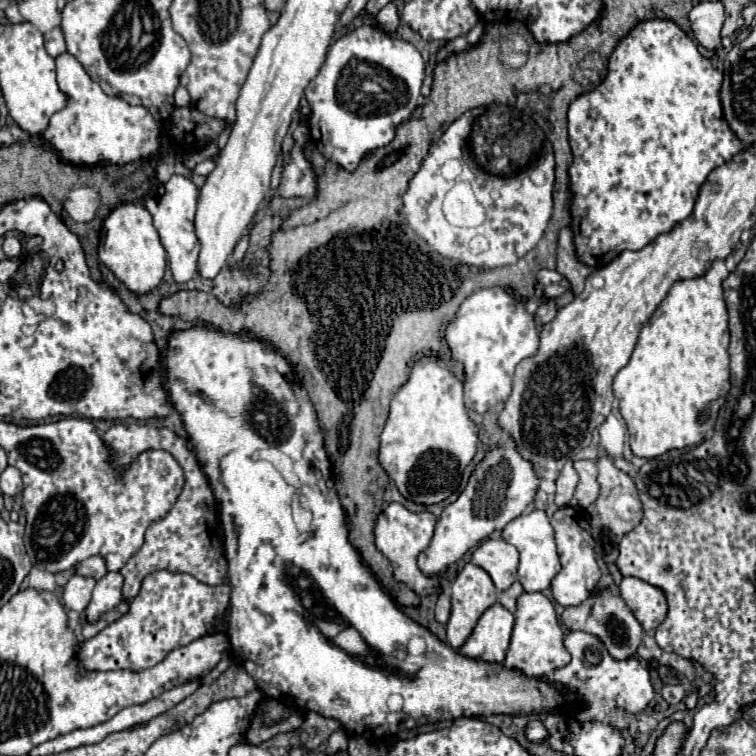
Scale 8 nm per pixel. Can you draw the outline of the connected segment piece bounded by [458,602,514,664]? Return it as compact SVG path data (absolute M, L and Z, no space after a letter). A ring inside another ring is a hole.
M496 602L482 614L472 636L458 652L468 658L500 664L506 658L512 628L514 628L514 614L510 614L500 602Z

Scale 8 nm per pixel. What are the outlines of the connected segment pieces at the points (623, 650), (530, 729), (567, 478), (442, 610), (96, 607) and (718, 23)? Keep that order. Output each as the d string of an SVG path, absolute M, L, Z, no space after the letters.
M612 590L596 592L594 596L590 596L580 606L566 608L562 614L562 622L570 630L584 630L584 632L598 636L604 642L604 646L608 648L610 656L614 656L616 660L624 660L624 658L634 656L640 642L642 642L642 634L644 634L640 622L636 622L634 614L628 610L624 600L620 596L616 596Z
M534 720L534 722L530 722L530 724L526 726L526 738L528 738L528 740L540 742L540 740L544 740L546 736L548 736L548 732L546 732L546 728L544 728L544 724L542 724L540 720Z
M568 460L564 464L564 470L560 472L558 480L556 480L556 504L562 508L562 506L568 506L570 500L572 500L572 494L578 486L578 474L572 466L572 460Z
M440 594L438 602L436 602L436 620L440 624L446 624L450 618L450 596L448 594Z
M108 572L104 578L96 582L92 600L84 610L84 618L88 618L88 622L96 622L100 614L118 606L120 600L122 600L122 576L120 572Z
M700 2L690 12L690 24L694 30L696 40L710 48L718 50L722 48L722 24L724 24L724 8L722 2Z

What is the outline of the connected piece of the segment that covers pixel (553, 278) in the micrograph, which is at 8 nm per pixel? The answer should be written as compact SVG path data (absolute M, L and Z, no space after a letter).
M540 270L540 272L536 274L536 280L538 280L538 284L548 286L548 284L560 282L560 280L562 280L562 276L560 276L556 270Z

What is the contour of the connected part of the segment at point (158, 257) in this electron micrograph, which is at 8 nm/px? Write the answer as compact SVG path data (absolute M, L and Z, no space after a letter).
M120 204L104 220L102 242L98 248L100 262L134 294L144 296L152 292L164 278L166 272L166 250L160 242L158 230L152 224L152 216L142 204Z

